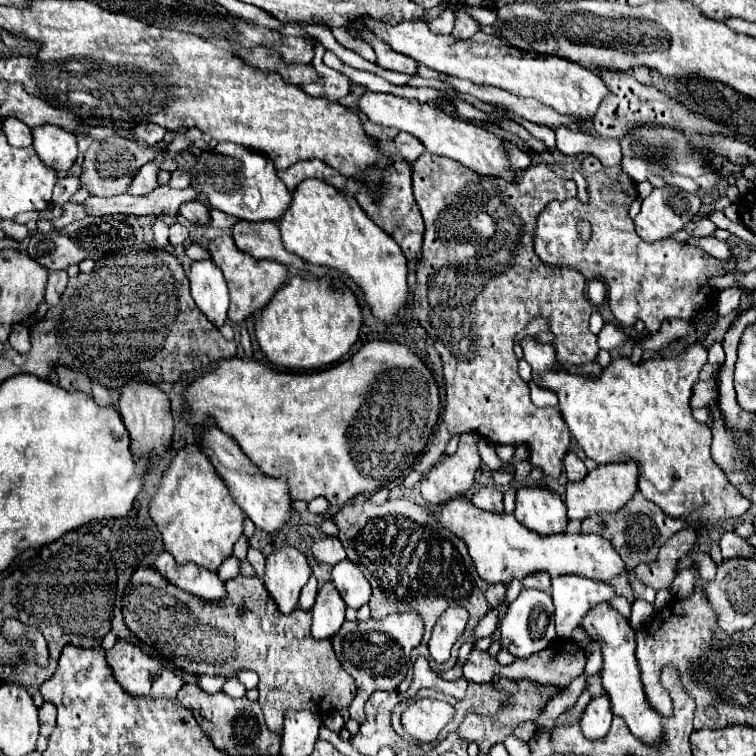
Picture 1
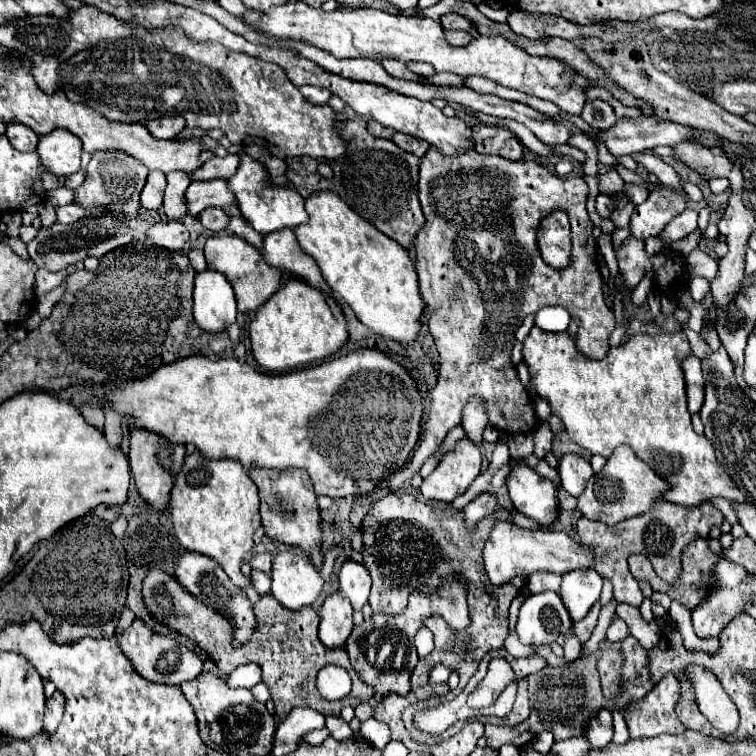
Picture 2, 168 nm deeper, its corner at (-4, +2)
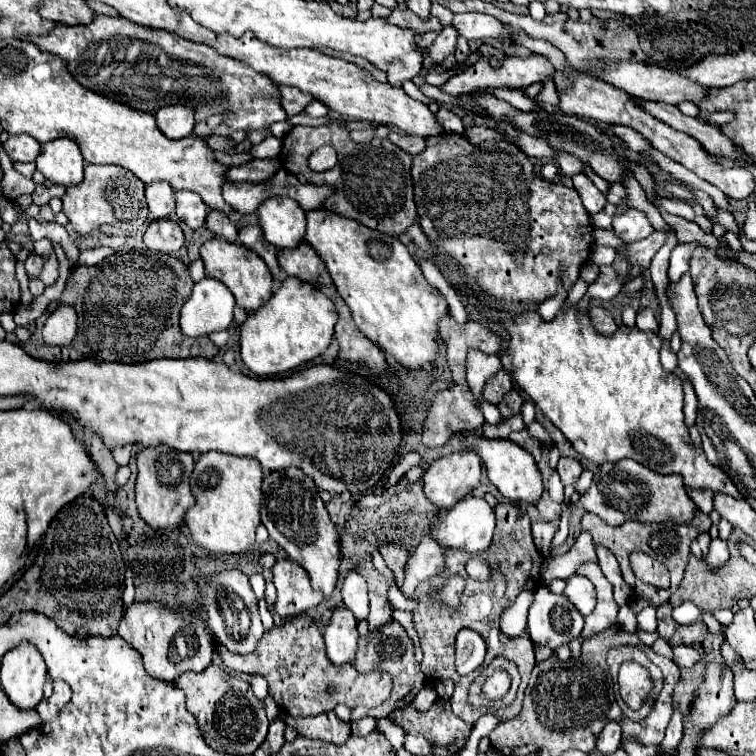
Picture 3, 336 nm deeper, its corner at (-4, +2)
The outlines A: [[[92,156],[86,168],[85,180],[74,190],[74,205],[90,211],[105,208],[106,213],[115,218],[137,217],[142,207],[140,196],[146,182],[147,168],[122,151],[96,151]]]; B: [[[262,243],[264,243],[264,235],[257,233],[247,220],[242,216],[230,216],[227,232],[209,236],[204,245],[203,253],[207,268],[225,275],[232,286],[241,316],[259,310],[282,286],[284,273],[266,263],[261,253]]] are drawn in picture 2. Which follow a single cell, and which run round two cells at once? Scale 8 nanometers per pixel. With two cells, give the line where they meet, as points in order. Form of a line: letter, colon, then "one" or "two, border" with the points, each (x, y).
A: one
B: two, border (226, 232), (240, 236), (260, 250)

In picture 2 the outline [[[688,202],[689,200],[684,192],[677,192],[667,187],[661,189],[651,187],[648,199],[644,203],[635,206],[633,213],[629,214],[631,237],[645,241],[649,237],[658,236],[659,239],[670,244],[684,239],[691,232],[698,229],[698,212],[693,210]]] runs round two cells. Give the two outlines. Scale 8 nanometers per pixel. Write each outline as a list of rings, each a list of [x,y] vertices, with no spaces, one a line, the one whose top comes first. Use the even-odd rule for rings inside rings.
[[[651,187],[648,199],[637,206],[630,218],[630,235],[645,241],[656,237],[665,230],[665,226],[676,215],[688,207],[688,198],[684,192],[677,192],[667,187]]]
[[[690,206],[686,207],[681,214],[676,215],[669,221],[668,225],[665,226],[665,230],[658,235],[659,239],[670,244],[684,239],[684,237],[698,229],[697,215],[698,212],[693,210],[693,208]]]

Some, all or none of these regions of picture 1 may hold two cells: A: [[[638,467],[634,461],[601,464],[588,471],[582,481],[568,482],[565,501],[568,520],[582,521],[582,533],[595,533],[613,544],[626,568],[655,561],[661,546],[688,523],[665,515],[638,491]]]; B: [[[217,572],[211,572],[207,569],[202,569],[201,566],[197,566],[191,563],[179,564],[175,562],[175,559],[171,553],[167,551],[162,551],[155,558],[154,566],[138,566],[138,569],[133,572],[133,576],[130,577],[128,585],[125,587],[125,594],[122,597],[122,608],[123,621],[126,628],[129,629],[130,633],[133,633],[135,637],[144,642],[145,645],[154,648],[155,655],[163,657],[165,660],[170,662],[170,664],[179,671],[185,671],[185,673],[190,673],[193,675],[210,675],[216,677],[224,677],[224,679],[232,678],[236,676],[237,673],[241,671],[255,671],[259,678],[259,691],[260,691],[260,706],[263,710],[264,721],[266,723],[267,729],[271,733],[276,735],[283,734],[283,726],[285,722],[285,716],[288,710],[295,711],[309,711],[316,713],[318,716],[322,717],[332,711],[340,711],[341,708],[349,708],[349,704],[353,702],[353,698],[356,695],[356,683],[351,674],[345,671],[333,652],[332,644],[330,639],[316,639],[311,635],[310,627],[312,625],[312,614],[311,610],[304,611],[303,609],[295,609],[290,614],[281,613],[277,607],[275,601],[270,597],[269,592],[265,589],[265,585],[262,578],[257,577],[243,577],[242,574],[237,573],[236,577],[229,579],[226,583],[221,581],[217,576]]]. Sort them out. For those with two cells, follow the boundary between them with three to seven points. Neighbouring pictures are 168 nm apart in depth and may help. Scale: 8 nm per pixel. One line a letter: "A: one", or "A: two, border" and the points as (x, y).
A: two, border (637, 489), (615, 512), (596, 512), (585, 516), (581, 520)
B: two, border (154, 566), (158, 572), (178, 588), (202, 598), (220, 599), (225, 593), (225, 583)

